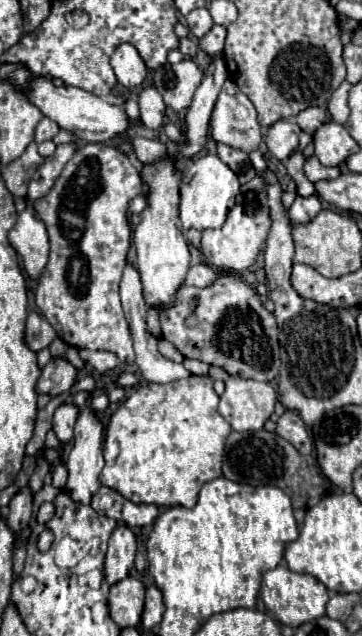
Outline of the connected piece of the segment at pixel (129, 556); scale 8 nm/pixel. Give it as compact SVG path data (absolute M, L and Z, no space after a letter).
M118 525L108 541L106 561L104 561L104 579L108 585L114 585L128 577L134 567L136 557L136 537L126 525Z

